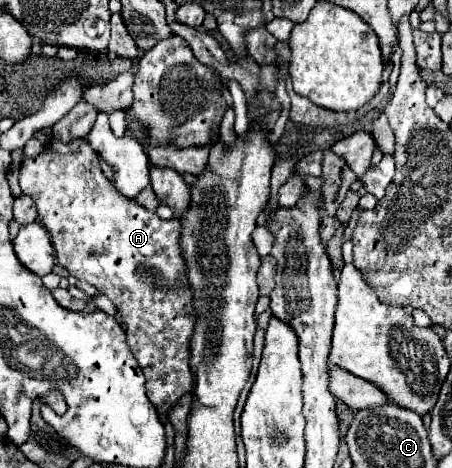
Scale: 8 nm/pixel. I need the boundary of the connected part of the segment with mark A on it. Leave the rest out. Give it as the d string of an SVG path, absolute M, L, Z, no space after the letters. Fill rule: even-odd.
M73 139L69 143L61 143L61 141L49 141L45 145L45 149L37 155L37 157L23 157L23 163L21 163L21 173L19 173L19 185L21 185L21 191L29 197L33 197L35 205L37 205L37 213L39 213L39 219L43 223L43 227L49 231L51 235L51 243L55 247L55 253L57 253L57 263L63 265L75 279L81 279L81 281L87 281L91 283L99 293L107 295L111 299L111 303L117 307L119 315L123 317L123 323L127 323L127 341L129 341L129 347L147 379L145 387L147 387L147 397L149 401L157 407L157 411L161 413L167 413L185 393L191 393L193 391L193 373L189 369L189 339L191 339L191 333L193 333L193 305L191 305L191 297L193 297L193 291L189 289L189 283L185 279L185 261L181 259L181 249L179 249L179 233L181 233L181 225L177 219L161 219L157 213L141 207L135 199L125 199L123 195L117 195L117 189L111 185L111 181L103 175L101 171L101 165L99 165L99 155L93 147L89 147L89 143L85 143L85 139Z

